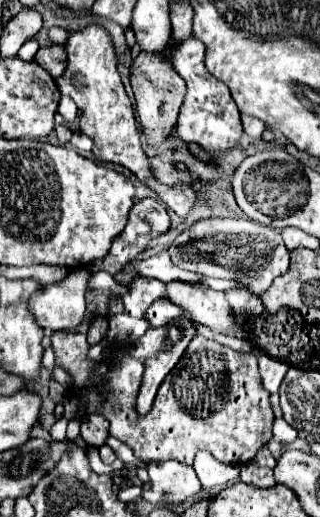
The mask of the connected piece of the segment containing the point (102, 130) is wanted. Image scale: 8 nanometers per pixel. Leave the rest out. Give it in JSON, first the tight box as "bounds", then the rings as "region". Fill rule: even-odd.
{"bounds":[56,23,196,217],"region":[[[90,23],[88,27],[78,29],[76,33],[68,35],[66,53],[68,53],[68,65],[66,65],[66,71],[62,73],[62,77],[56,79],[56,85],[62,91],[62,95],[72,97],[74,103],[78,105],[78,109],[80,109],[78,125],[80,125],[80,131],[94,141],[94,149],[92,149],[94,157],[100,161],[112,161],[112,163],[124,165],[140,181],[146,181],[152,187],[152,191],[170,209],[174,209],[174,213],[178,217],[186,217],[196,201],[196,195],[194,195],[190,183],[178,181],[174,187],[170,187],[170,185],[150,179],[148,161],[140,147],[140,133],[138,133],[138,125],[134,119],[132,103],[130,103],[130,99],[124,91],[124,85],[120,81],[120,75],[116,71],[116,53],[114,53],[114,43],[112,43],[112,37],[108,35],[108,31],[98,23]]]}

